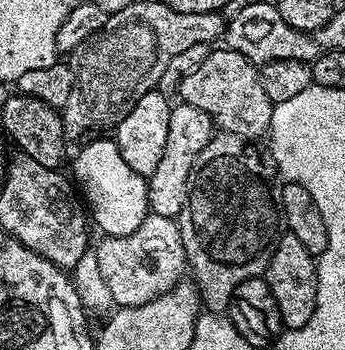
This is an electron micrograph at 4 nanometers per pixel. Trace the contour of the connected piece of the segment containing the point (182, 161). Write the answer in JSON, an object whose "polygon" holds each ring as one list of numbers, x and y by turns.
{"polygon":[[183,101,177,102,170,113,170,129,166,133,166,150,158,160,158,169,154,169,148,180,148,206,151,214,176,219,180,214,186,197,186,181,194,165,196,155,206,149,214,134,214,124,210,116,202,109]]}

